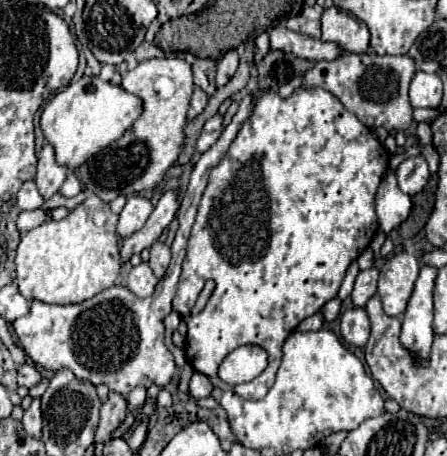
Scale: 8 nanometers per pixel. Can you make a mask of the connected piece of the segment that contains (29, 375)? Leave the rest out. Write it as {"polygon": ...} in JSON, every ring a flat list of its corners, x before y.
{"polygon":[[25,363,25,365,21,365,21,367,17,369,17,381,19,381,19,385,23,385,23,387,29,389,29,387,33,387,35,383,41,381,41,373,37,371,35,365]]}

